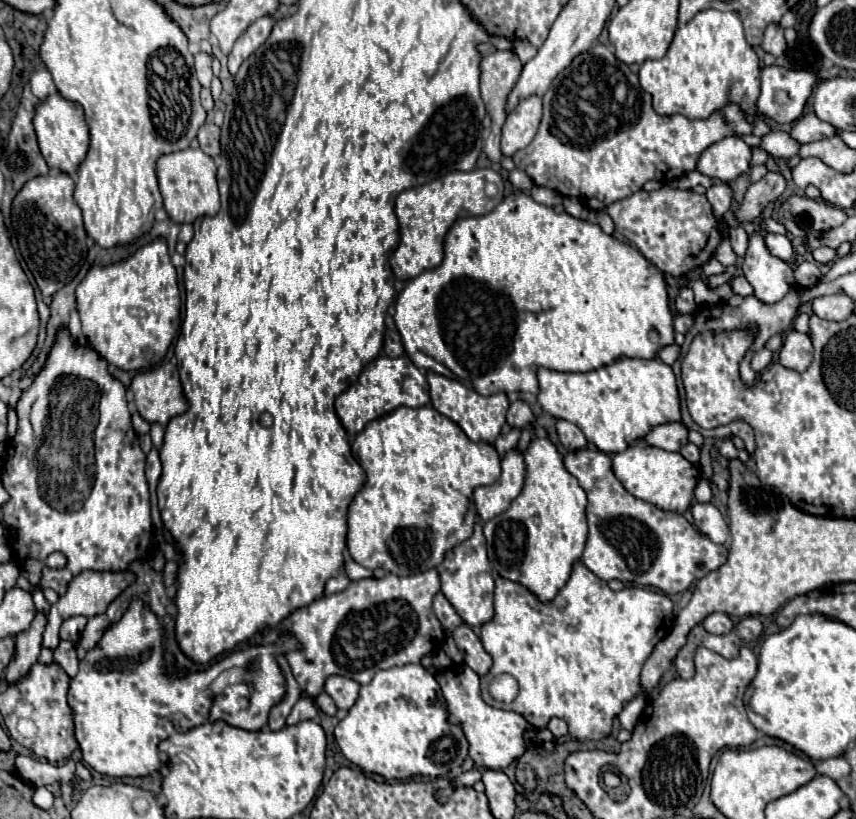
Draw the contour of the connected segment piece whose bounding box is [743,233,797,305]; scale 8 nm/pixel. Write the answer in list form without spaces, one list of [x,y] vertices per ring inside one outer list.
[[[759,233],[749,239],[749,249],[743,261],[743,275],[751,283],[753,295],[761,303],[769,305],[781,301],[789,291],[797,287],[791,265],[781,259],[775,259],[767,251]]]

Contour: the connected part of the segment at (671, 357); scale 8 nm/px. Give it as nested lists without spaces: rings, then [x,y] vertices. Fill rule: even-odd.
[[[669,345],[669,347],[663,347],[661,351],[659,351],[659,359],[661,361],[665,361],[667,365],[673,365],[673,361],[679,357],[679,345]]]

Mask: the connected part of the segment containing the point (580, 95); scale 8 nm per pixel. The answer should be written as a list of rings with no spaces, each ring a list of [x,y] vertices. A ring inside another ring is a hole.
[[[597,43],[587,53],[581,53],[573,63],[561,71],[549,91],[543,95],[543,119],[535,139],[521,151],[513,155],[515,167],[525,171],[531,181],[539,187],[547,187],[559,195],[599,199],[603,205],[611,205],[627,195],[639,191],[647,181],[665,181],[679,179],[685,173],[695,171],[701,153],[729,135],[749,135],[753,123],[745,119],[743,109],[737,103],[727,103],[723,109],[711,113],[707,119],[687,119],[683,115],[659,115],[651,105],[651,95],[645,93],[639,85],[637,75],[631,69],[615,59],[615,55],[601,43]],[[617,83],[625,83],[625,105],[615,101]]]

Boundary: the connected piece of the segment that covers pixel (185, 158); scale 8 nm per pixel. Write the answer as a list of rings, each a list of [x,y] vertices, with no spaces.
[[[183,149],[157,159],[157,181],[163,195],[165,211],[175,223],[193,223],[201,215],[215,215],[219,211],[217,167],[209,155],[199,149]]]

